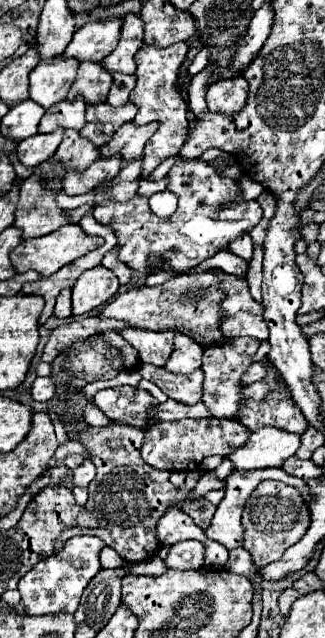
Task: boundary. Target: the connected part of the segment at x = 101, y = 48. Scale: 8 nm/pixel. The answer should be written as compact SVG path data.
M108 17L86 23L84 27L76 29L64 55L76 57L78 61L102 61L118 45L122 21L122 17Z

